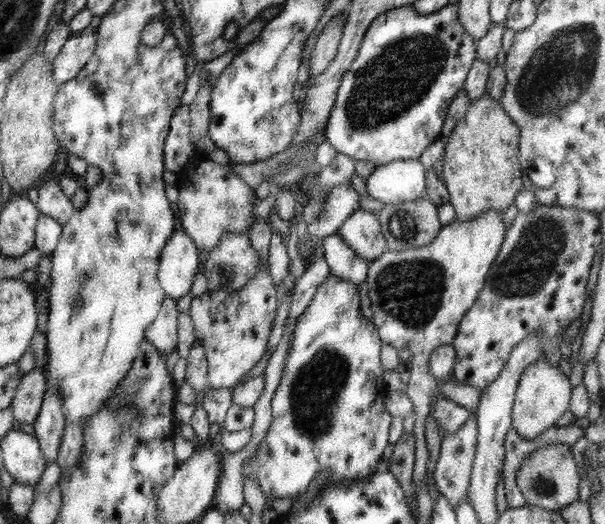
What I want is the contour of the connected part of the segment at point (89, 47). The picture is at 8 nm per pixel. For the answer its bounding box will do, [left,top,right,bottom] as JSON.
[52,25,96,85]

